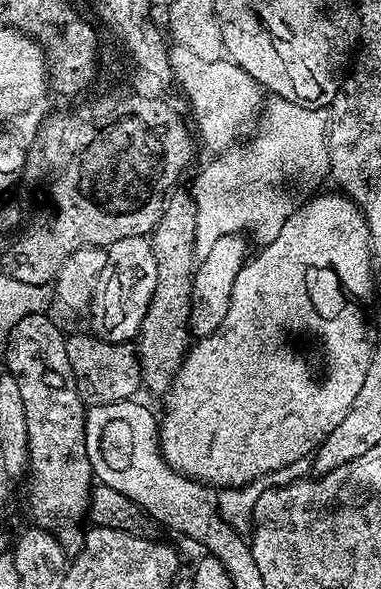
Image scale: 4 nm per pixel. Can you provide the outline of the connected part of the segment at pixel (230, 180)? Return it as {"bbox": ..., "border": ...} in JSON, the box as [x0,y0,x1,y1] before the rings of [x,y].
{"bbox":[190,97,330,255],"border":[[[272,97],[265,100],[262,105],[262,112],[259,114],[258,123],[260,121],[260,130],[256,133],[256,138],[249,143],[248,149],[240,149],[241,147],[233,147],[217,156],[216,161],[212,161],[196,178],[192,181],[190,192],[192,195],[192,202],[196,208],[194,215],[194,249],[197,254],[203,255],[210,251],[210,247],[214,247],[214,243],[218,243],[218,239],[222,239],[231,233],[240,235],[245,231],[243,229],[252,228],[251,240],[257,241],[257,246],[263,247],[274,243],[274,239],[278,239],[278,231],[282,231],[282,223],[286,223],[286,219],[290,219],[290,215],[296,210],[302,202],[313,196],[317,192],[316,185],[320,185],[324,181],[324,176],[327,178],[330,173],[330,166],[328,163],[328,122],[330,120],[330,113],[327,108],[313,107],[310,105],[295,105],[281,97]]]}

